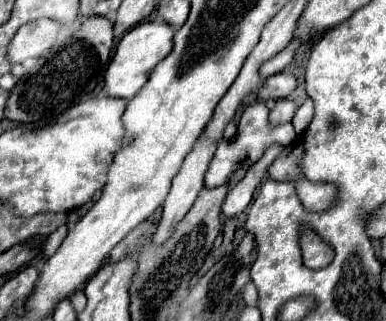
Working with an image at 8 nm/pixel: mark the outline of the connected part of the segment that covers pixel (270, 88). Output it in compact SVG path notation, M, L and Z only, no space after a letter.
M275 73L265 79L263 87L257 91L257 101L269 101L269 99L285 99L295 89L295 77L287 73Z

